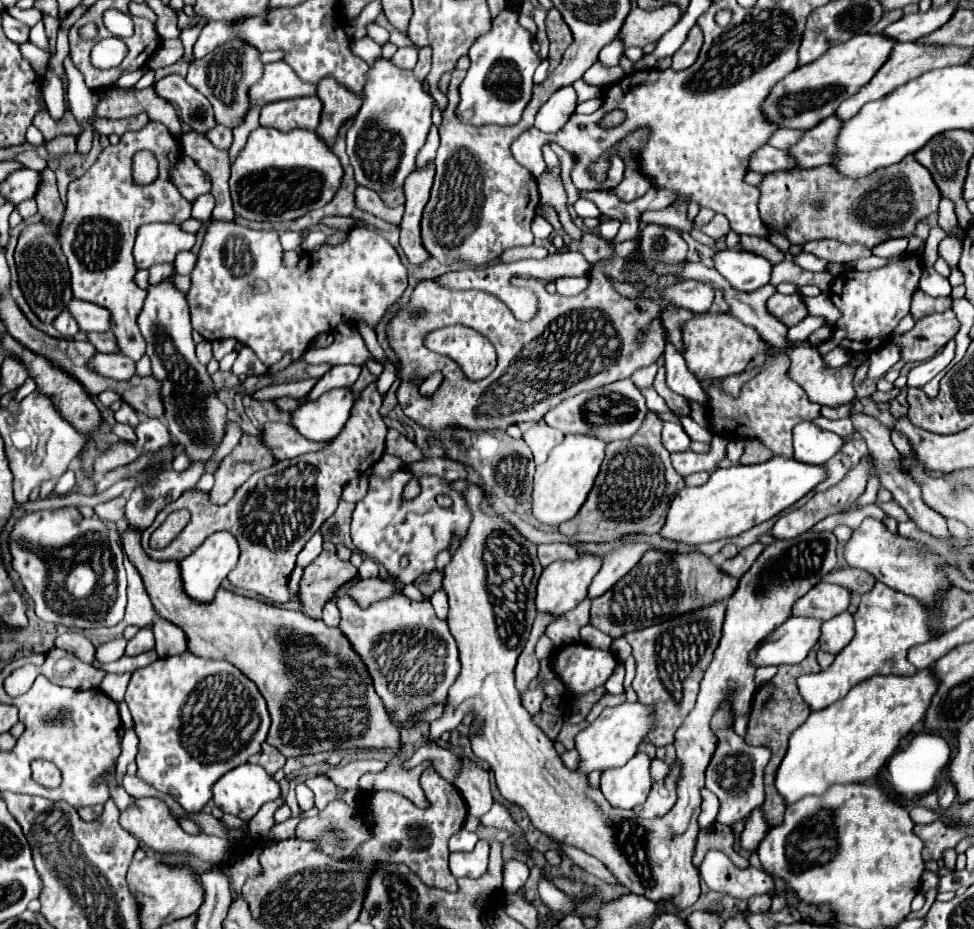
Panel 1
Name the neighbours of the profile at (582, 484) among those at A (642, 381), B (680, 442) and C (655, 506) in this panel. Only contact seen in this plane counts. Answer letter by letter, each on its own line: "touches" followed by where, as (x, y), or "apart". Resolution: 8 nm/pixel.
A: apart
B: apart
C: touches (590, 489)

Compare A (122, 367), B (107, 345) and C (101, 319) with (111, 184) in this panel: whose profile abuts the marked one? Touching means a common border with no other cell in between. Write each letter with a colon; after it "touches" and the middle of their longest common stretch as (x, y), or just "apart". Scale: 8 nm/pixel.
A: touches (126, 356)
B: touches (115, 339)
C: touches (96, 304)

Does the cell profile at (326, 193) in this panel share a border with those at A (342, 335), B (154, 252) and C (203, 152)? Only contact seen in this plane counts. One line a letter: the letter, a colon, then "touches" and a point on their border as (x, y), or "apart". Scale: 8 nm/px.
A: apart
B: apart
C: touches (229, 192)

